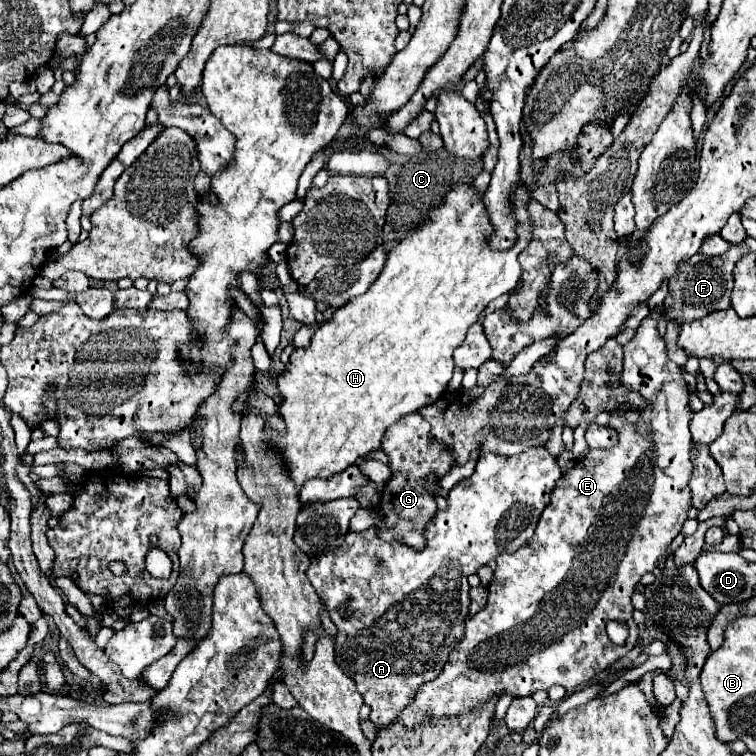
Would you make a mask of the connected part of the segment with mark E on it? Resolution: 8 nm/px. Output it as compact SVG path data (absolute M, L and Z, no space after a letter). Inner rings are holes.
M658 306L656 312L650 312L650 316L648 316L648 318L640 324L640 328L636 330L636 336L624 346L624 372L622 372L622 382L624 382L624 386L628 386L628 388L632 388L632 390L638 390L638 392L646 398L646 402L648 402L646 410L640 412L640 414L642 414L640 422L638 422L638 424L628 424L626 420L620 418L620 414L624 414L626 410L614 410L614 412L612 412L612 418L610 418L610 428L618 430L618 434L620 434L618 446L608 448L608 450L590 450L588 456L576 460L576 466L574 466L572 470L568 470L568 472L558 480L558 484L556 484L556 488L554 488L554 492L552 492L552 502L544 508L544 512L542 512L542 516L540 516L540 520L538 520L538 526L536 526L534 536L532 536L524 546L520 546L516 552L512 552L512 554L502 552L502 554L496 558L498 566L496 566L494 576L492 576L492 582L490 582L490 586L488 586L490 596L488 596L486 608L484 608L480 614L476 614L474 618L466 620L466 638L450 652L448 662L446 662L446 666L444 666L444 672L442 672L436 680L424 684L424 686L420 688L420 692L416 694L416 700L414 700L406 710L402 710L400 722L402 722L404 726L412 728L414 724L424 722L424 718L430 716L430 714L432 714L432 716L444 716L444 714L446 714L446 716L456 716L456 714L464 714L464 712L474 710L476 706L480 706L480 702L486 702L488 698L500 696L500 694L504 694L504 692L510 692L510 694L514 694L516 698L520 698L520 696L532 696L536 690L548 690L550 686L560 684L560 686L566 688L568 694L572 694L572 692L576 692L578 688L582 688L584 684L594 682L608 666L612 666L616 660L620 660L624 654L628 654L628 652L634 648L634 644L636 644L636 640L638 640L638 626L636 626L636 622L632 620L632 610L634 610L634 606L632 606L632 602L630 602L630 596L632 596L632 592L634 592L634 586L640 582L642 574L652 572L654 566L656 566L656 562L658 562L658 558L660 558L662 554L668 552L668 544L680 534L682 524L686 522L686 512L690 510L690 490L688 490L688 480L690 480L690 476L692 476L692 462L690 462L692 438L690 438L690 430L688 430L688 424L690 424L690 418L692 418L692 412L688 410L688 398L690 398L690 394L686 392L686 382L684 382L684 378L682 378L682 374L680 374L680 366L674 364L674 362L666 356L666 344L664 344L664 340L658 336L656 322L658 322L658 316L660 316L660 314L664 314L662 306ZM610 620L624 622L626 628L628 628L628 638L626 638L626 642L624 642L622 646L614 644L614 642L608 638L606 624L608 624Z

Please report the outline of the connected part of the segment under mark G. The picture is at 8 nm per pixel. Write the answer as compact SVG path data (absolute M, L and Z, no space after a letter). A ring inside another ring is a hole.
M418 412L400 418L400 422L392 424L386 430L382 438L382 450L388 456L388 466L392 470L392 476L384 484L380 504L376 506L378 512L376 530L380 532L378 536L384 542L396 540L420 552L426 546L424 528L436 516L436 502L434 502L436 492L428 488L428 476L430 474L436 474L438 478L444 476L454 466L454 456L450 450L446 450L442 442L438 440L434 442L430 438L430 426Z

